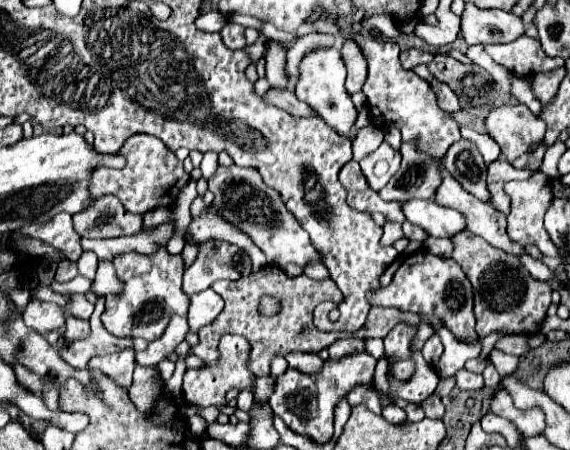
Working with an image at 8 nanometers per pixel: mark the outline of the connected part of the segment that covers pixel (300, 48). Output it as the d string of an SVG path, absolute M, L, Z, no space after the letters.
M306 34L302 36L292 50L288 50L288 62L286 62L286 70L288 70L288 76L292 82L296 82L298 78L298 66L300 66L300 60L312 52L312 48L328 48L328 46L334 46L334 36L330 34Z

